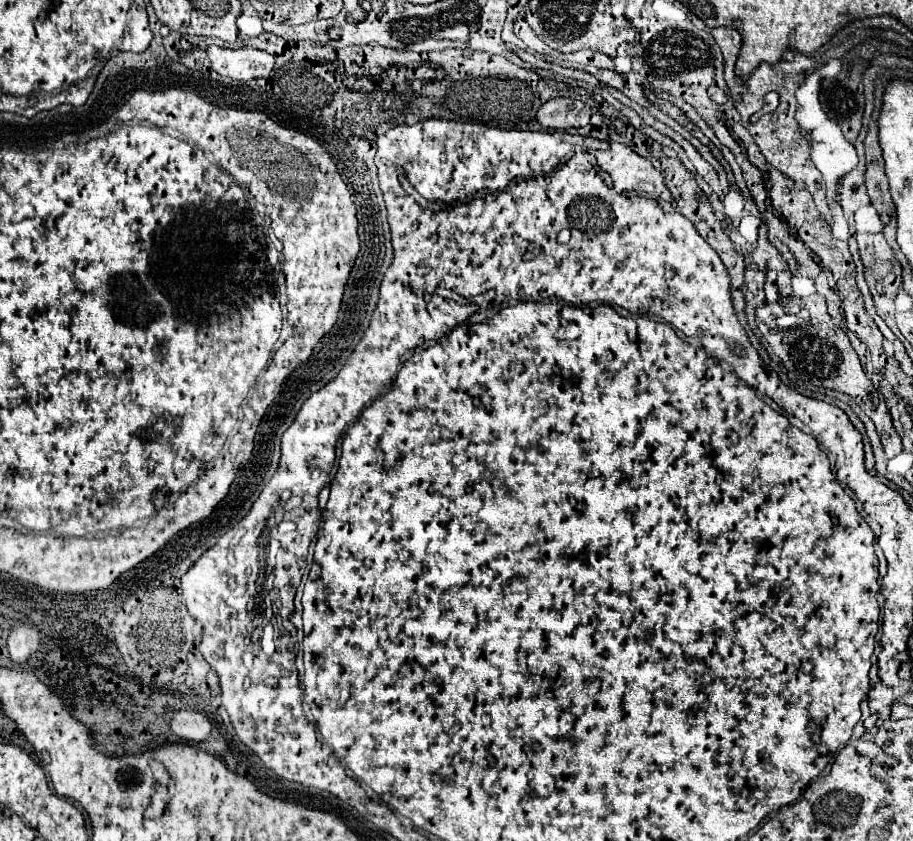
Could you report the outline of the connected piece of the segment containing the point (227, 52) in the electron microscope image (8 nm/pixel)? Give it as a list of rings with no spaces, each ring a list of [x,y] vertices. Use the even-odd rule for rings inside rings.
[[[209,45],[207,55],[211,61],[211,67],[219,75],[239,79],[239,81],[269,77],[273,63],[275,63],[273,55],[269,55],[267,51],[253,49],[253,47],[227,49],[227,47]]]

